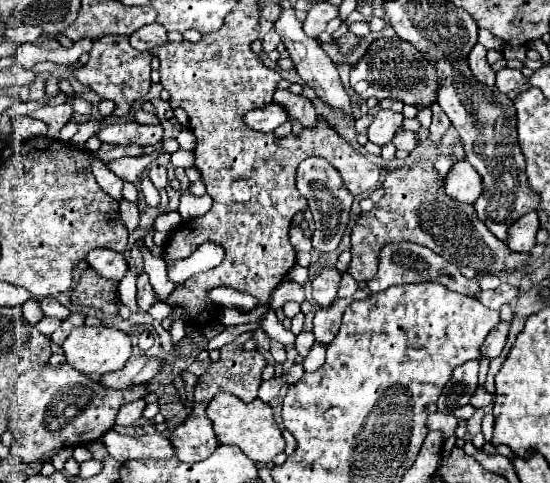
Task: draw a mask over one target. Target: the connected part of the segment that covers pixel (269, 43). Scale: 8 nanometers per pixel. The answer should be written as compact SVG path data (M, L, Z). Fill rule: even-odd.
M271 29L265 37L263 37L263 53L271 53L273 49L277 49L277 45L281 43L281 39L279 39L279 35L277 35L277 31L275 29Z

